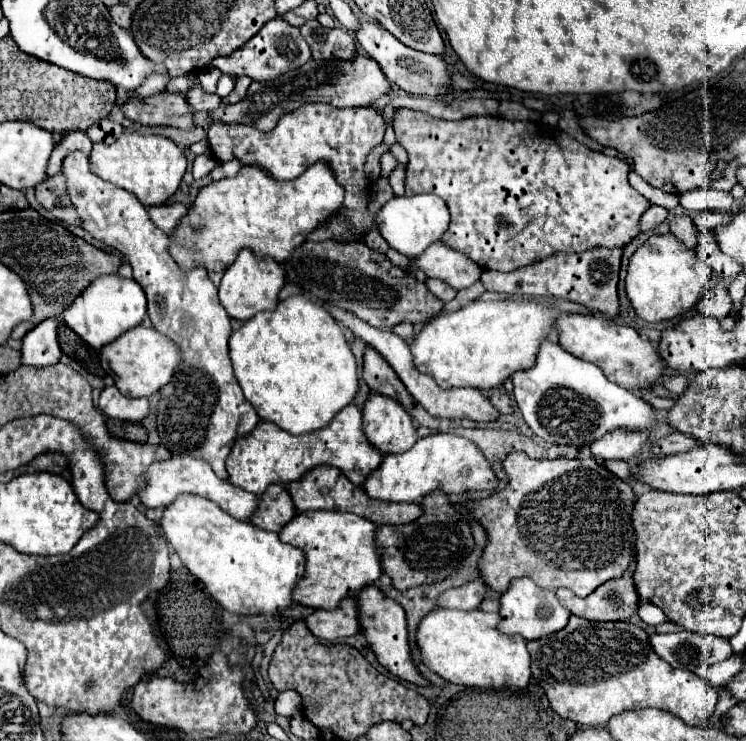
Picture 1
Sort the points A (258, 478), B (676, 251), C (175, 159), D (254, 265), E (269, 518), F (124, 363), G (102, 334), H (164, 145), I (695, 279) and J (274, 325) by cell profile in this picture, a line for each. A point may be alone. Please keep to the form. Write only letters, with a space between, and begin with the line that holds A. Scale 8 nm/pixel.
A
B I
C H
D
E
F
G
J

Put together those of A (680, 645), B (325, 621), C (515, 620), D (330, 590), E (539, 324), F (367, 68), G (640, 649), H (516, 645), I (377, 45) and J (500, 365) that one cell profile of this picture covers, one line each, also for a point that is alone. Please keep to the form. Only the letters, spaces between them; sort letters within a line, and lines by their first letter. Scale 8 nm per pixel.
A
B
C
D
E J
F
G
H
I

